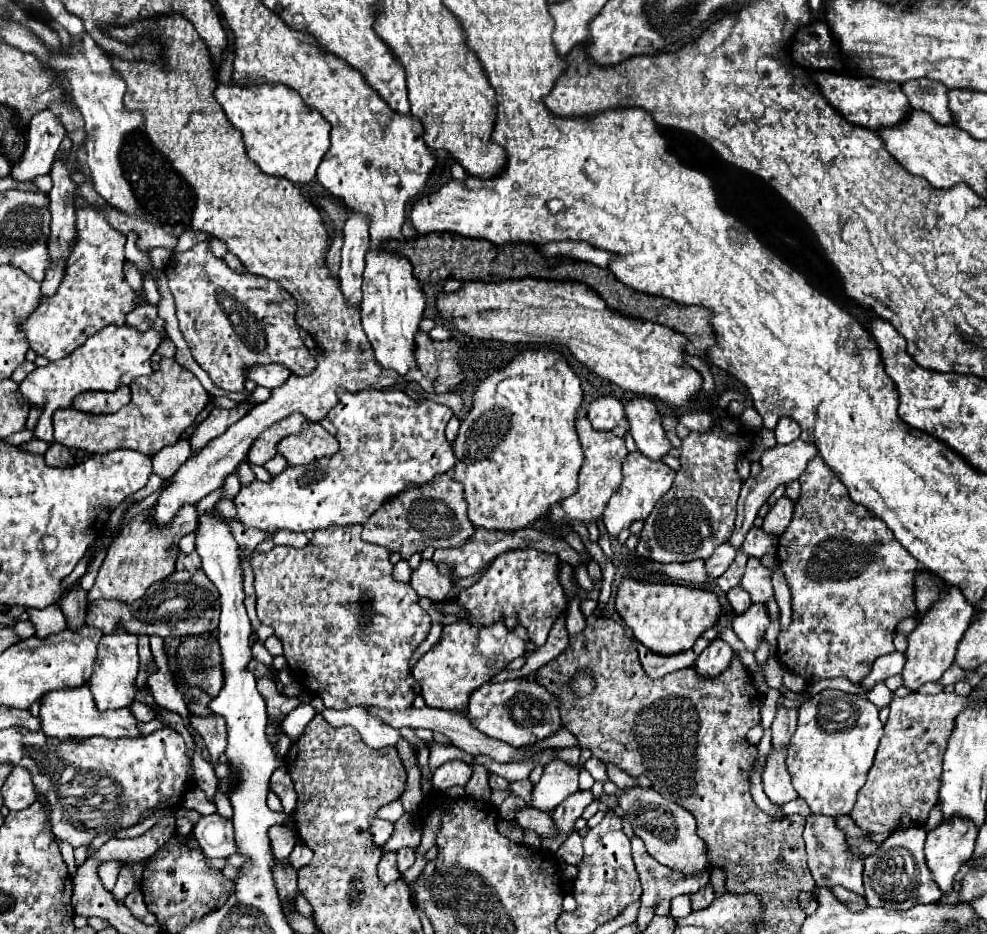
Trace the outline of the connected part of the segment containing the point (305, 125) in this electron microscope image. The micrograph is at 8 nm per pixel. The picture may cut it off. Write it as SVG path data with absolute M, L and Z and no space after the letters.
M219 83L214 96L223 105L227 119L241 131L245 151L263 173L285 177L295 185L315 179L315 171L329 149L331 125L317 113L309 111L303 99L281 83L277 85L237 85Z

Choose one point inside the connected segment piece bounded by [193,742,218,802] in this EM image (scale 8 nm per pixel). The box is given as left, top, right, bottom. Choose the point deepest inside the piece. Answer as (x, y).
(206, 780)

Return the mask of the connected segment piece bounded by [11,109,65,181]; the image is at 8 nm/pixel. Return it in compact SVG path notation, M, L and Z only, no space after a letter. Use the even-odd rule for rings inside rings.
M45 109L33 115L27 131L25 159L21 159L21 163L11 169L13 179L31 181L35 175L49 173L49 167L53 165L55 153L59 151L63 137L65 127L53 111Z

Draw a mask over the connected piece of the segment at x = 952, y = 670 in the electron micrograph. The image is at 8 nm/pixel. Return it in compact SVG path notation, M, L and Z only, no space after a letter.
M953 663L949 667L949 671L945 671L945 675L943 675L943 679L939 683L941 685L955 685L957 681L965 681L965 671L959 669L959 667L955 667L955 663Z

